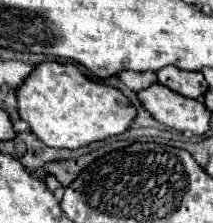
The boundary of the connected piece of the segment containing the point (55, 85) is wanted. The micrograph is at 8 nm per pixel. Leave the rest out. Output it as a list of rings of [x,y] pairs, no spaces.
[[[40,62],[34,66],[32,74],[22,82],[20,88],[16,88],[16,100],[18,100],[18,114],[24,122],[28,122],[30,130],[38,136],[40,142],[44,142],[50,148],[80,148],[96,140],[104,140],[114,134],[122,134],[132,118],[136,116],[134,106],[130,100],[116,88],[98,84],[90,78],[86,78],[74,64],[60,64],[60,62]]]

